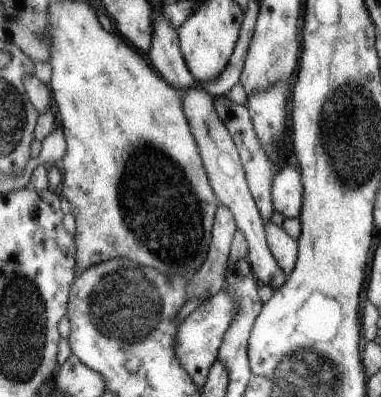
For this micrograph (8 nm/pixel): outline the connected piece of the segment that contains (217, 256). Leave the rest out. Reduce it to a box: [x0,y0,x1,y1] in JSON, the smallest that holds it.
[188,204,237,298]

